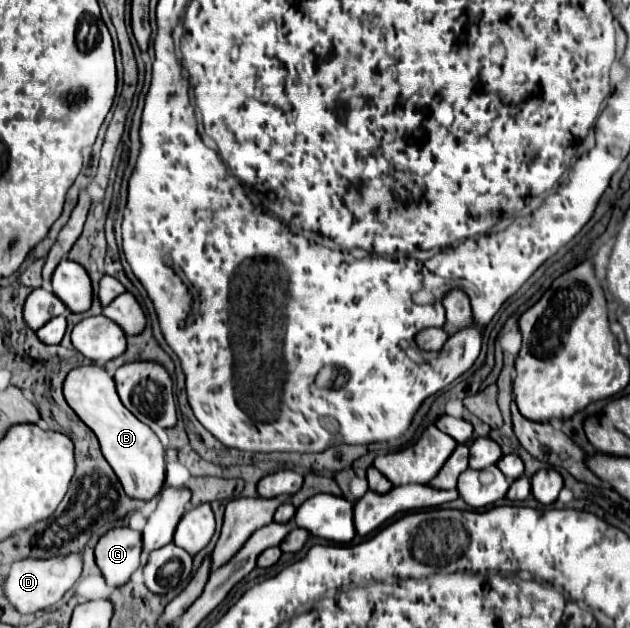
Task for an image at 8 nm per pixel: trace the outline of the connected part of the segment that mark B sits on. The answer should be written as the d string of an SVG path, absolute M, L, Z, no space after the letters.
M97 364L77 366L67 374L63 382L63 394L75 414L95 432L101 444L101 452L121 480L127 496L139 500L157 498L165 482L163 444L147 424L143 424L123 406L115 390L113 376L109 376L107 370Z

